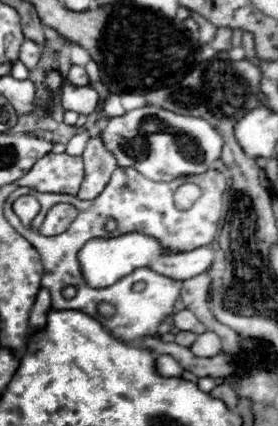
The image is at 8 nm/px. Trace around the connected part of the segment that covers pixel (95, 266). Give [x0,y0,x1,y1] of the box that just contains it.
[79,233,215,287]

